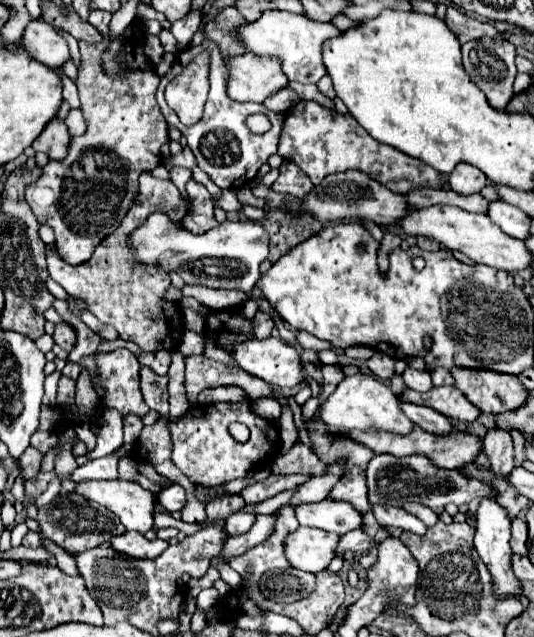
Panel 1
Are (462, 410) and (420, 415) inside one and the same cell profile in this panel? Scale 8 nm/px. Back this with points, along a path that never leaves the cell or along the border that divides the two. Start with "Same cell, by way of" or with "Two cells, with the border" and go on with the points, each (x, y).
Two cells, with the border (399, 400), (427, 406), (437, 410), (452, 421)

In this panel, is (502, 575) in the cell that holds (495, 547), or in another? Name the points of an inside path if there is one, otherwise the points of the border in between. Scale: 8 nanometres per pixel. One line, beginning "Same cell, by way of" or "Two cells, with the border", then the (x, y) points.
Same cell, by way of (498, 561)

